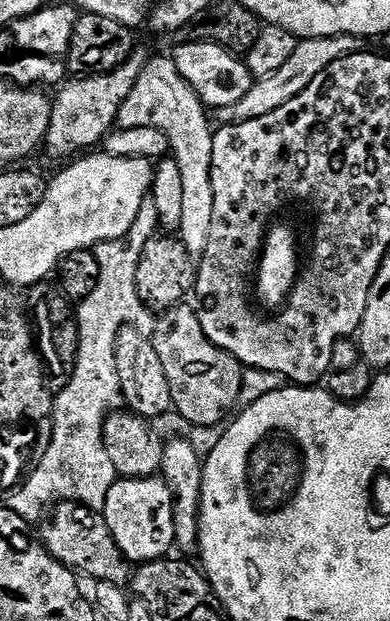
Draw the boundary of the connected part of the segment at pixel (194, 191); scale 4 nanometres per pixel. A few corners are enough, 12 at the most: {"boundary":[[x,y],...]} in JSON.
{"boundary":[[168,56],[145,63],[117,125],[159,128],[182,162],[178,238],[204,252],[214,132]]}

